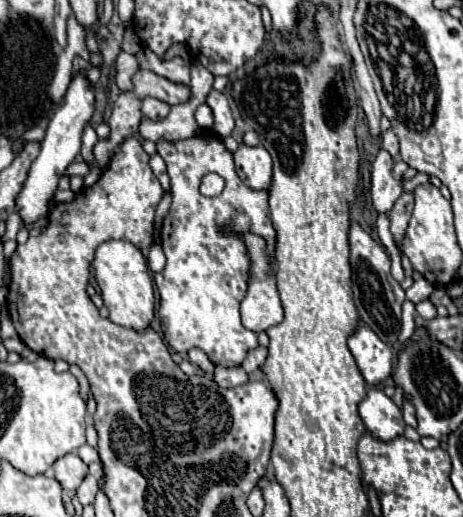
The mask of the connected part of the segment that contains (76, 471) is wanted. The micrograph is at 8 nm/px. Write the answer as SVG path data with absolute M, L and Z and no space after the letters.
M70 453L70 455L60 457L54 463L54 469L56 469L56 481L64 489L72 489L72 491L78 489L78 485L82 483L82 479L88 473L88 465L76 453Z

